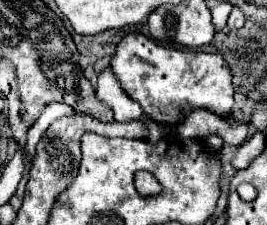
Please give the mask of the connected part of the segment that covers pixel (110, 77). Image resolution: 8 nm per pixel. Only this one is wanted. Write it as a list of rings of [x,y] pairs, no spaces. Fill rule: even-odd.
[[[111,67],[103,69],[97,75],[97,83],[95,83],[95,95],[99,101],[107,103],[113,113],[115,113],[115,121],[131,121],[131,119],[139,119],[143,123],[147,123],[147,129],[151,133],[151,141],[155,143],[161,137],[161,127],[147,119],[143,115],[143,109],[139,107],[139,103],[135,103],[135,99],[131,99],[123,87],[119,87],[119,81],[115,79],[115,73],[111,71]]]

